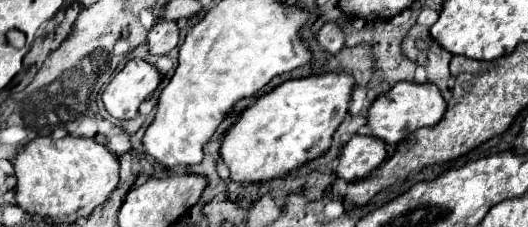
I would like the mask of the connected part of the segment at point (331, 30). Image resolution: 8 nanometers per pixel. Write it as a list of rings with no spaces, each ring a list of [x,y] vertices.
[[[334,21],[326,23],[318,33],[318,43],[328,53],[338,53],[344,47],[344,31],[342,31],[342,27],[338,23],[334,23]]]

